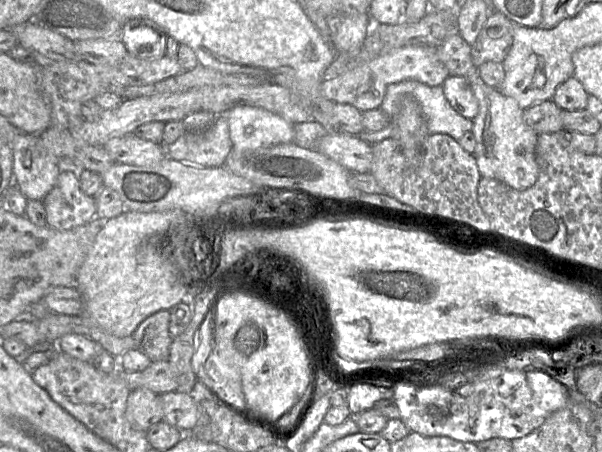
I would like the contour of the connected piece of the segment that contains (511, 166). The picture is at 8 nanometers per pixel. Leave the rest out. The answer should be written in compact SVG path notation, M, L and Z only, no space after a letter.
M478 70L464 78L469 80L479 105L471 131L476 140L472 154L481 176L496 179L516 190L528 189L534 185L539 174L535 153L539 134L525 123L524 110L517 101L487 85L480 78Z

